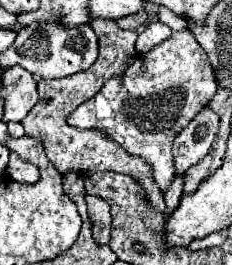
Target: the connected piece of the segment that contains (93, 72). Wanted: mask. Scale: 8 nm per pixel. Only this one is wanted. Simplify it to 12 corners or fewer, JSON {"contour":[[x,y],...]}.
{"contour":[[97,18],[99,58],[85,72],[39,80],[21,122],[61,174],[111,170],[165,212],[151,164],[65,116],[137,58],[137,32]]}

